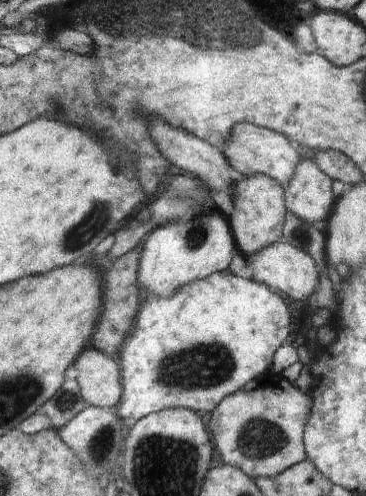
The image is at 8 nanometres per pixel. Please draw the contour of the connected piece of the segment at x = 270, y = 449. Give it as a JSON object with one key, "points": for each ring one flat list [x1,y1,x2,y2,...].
{"points":[[266,372,260,379,254,379,246,388,242,388,242,392,230,396,230,400,222,401,221,406,212,413,210,430,226,464,238,466,250,476,272,478,306,458,304,428,308,426,312,406,311,396,302,394,295,383,289,382,281,374]]}

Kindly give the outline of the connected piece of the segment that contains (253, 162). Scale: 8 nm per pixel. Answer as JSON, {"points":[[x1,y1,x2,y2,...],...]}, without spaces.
{"points":[[238,124,237,128,234,128,232,140,224,144,223,151,233,168,243,175,266,174,274,180,280,180,282,184,288,184,293,179,298,163,302,160,298,150,292,148,292,144,282,133,272,129,266,130,266,127,257,124]]}

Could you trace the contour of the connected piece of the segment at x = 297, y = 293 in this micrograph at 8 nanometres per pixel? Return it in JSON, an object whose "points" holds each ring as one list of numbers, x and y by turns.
{"points":[[282,240,262,248,252,256,246,258,248,266,252,268,252,278,260,284,270,285,276,291,288,294,294,300,310,298,318,286,318,271,314,268,314,257,309,252,304,252,301,248,294,248,293,244,288,244]]}

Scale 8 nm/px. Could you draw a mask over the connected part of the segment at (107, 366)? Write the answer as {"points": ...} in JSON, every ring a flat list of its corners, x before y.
{"points":[[89,346,75,367,80,372,83,395,90,405,118,408,124,396,125,381,122,380,123,368,116,358,110,358,96,346]]}

